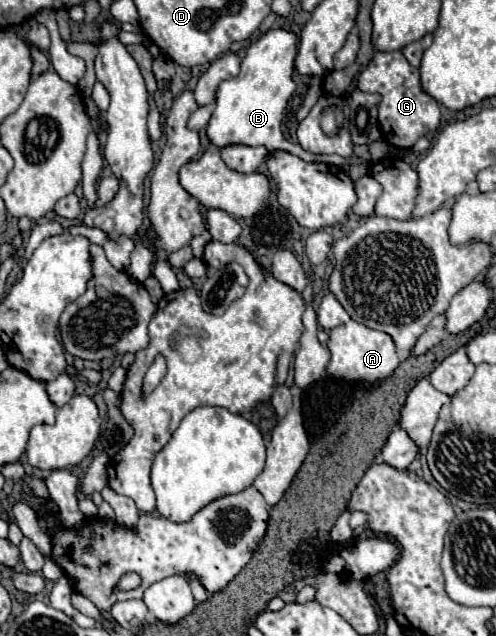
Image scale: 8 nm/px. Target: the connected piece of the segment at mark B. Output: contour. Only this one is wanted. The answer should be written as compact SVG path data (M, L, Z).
M272 29L252 43L242 59L242 69L234 79L228 79L216 89L216 109L208 121L206 135L218 149L228 145L264 145L268 151L288 151L308 163L322 162L342 167L346 160L339 155L316 155L304 151L297 143L290 143L282 135L282 119L288 99L292 97L296 83L292 81L296 35L284 29Z

